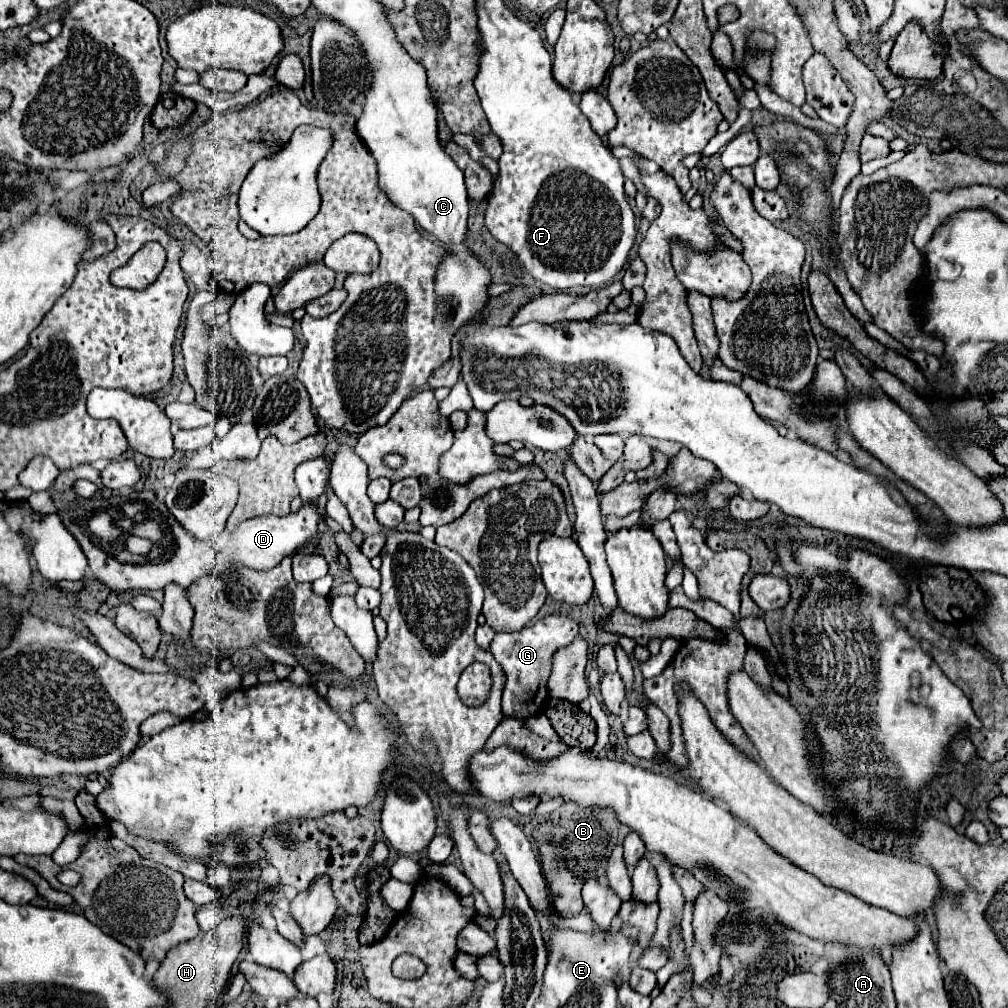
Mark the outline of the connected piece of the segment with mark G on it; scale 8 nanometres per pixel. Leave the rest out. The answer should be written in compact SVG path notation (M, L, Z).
M548 615L536 621L532 627L524 627L522 633L496 633L490 653L506 671L506 689L502 697L502 709L506 717L520 719L528 725L530 717L544 711L544 701L548 701L548 677L552 671L552 655L556 649L570 645L578 635L578 623L568 615Z

